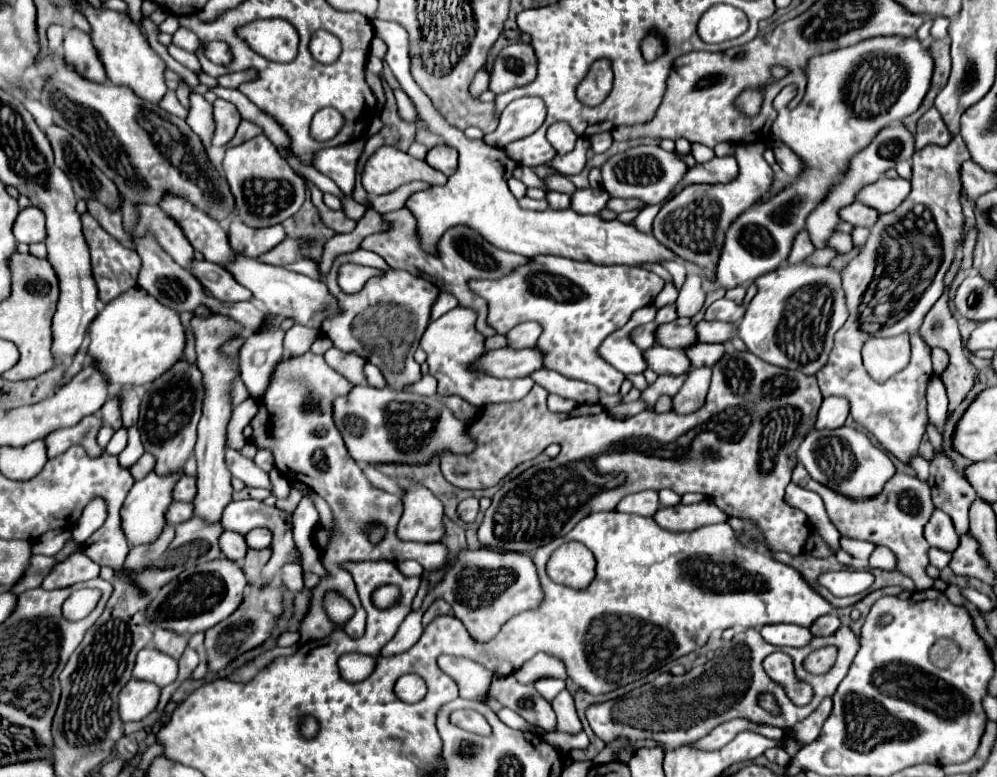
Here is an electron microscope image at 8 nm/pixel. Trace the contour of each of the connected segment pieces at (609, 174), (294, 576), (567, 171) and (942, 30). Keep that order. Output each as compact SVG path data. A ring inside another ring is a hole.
M638 145L612 155L600 167L600 171L602 171L602 187L612 197L636 197L644 199L644 203L658 203L668 197L668 193L684 177L688 167L678 153L668 153L658 145Z
M295 563L285 565L283 567L282 582L295 594L305 590L301 565Z
M580 139L578 143L576 143L576 149L572 151L572 153L568 153L568 155L558 155L558 157L554 157L550 163L546 163L550 169L554 169L556 173L560 173L560 175L576 175L576 173L580 173L582 169L584 169L584 165L586 165L586 151L590 149L590 141L588 139Z
M936 19L930 29L932 39L944 39L948 35L948 23L950 23L948 19Z

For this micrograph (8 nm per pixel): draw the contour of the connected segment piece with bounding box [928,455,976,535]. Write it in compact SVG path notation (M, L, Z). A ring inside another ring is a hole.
M934 455L930 459L928 485L932 487L936 509L944 511L952 519L958 535L968 533L968 509L976 499L976 491L964 473L958 471L948 457Z

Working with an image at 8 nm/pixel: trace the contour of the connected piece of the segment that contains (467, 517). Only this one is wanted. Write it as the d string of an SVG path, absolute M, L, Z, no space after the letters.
M464 499L460 505L458 505L458 517L466 523L474 523L478 515L478 499Z

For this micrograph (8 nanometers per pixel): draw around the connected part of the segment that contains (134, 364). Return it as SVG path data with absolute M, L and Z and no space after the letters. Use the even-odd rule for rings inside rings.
M140 287L120 295L104 307L92 321L88 355L100 363L100 371L108 375L112 385L146 385L172 369L182 357L186 347L186 329L180 315L152 295L144 295Z

